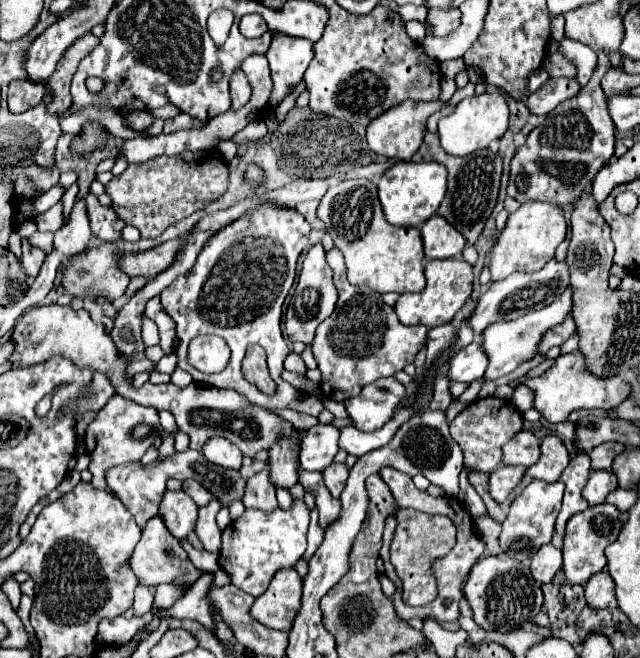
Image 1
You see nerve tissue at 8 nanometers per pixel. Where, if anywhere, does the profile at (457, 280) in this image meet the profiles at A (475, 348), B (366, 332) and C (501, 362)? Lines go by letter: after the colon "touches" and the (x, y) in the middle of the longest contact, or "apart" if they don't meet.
A: apart
B: touches (407, 325)
C: apart

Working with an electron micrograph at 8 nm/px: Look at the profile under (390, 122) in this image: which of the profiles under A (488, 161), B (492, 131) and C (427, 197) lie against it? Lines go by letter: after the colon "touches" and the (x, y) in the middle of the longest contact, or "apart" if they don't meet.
A: touches (420, 145)
B: touches (462, 99)
C: touches (402, 160)

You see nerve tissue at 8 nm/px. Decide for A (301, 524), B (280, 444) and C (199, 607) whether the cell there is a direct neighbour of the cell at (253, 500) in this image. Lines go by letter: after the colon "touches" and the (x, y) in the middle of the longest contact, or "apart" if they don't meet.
A: touches (261, 509)
B: touches (269, 476)
C: apart

